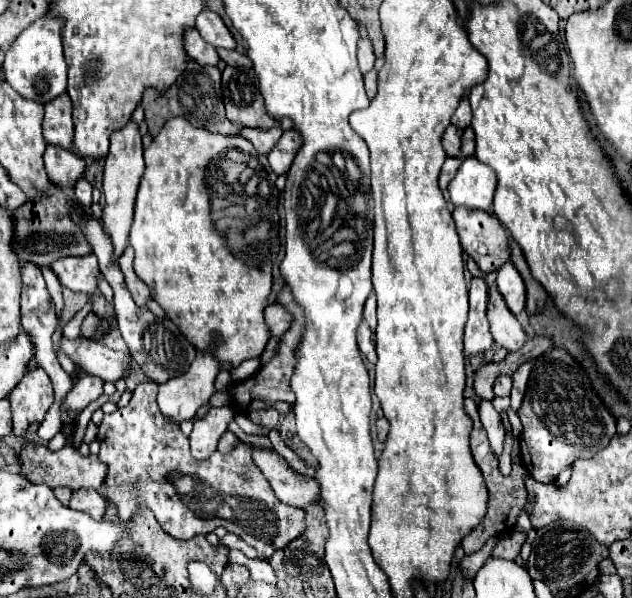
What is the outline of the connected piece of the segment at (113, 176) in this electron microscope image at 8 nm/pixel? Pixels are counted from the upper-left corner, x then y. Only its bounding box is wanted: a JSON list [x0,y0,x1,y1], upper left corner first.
[102,119,144,257]

